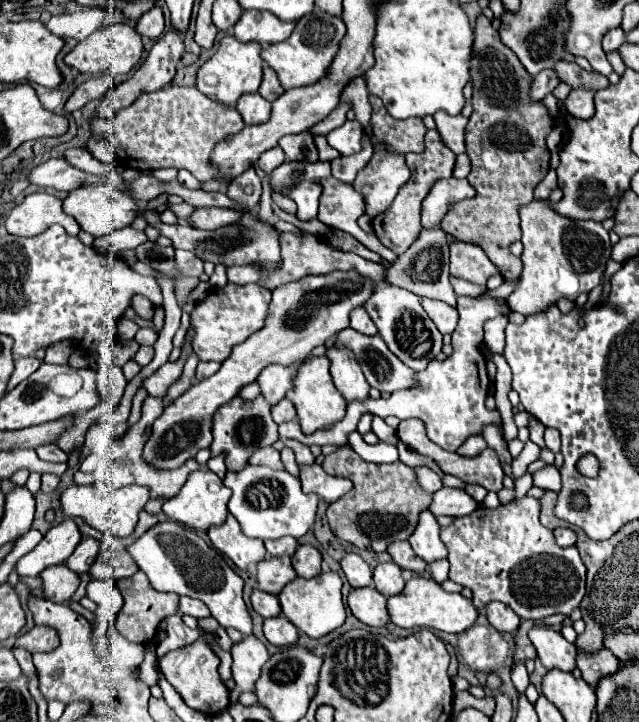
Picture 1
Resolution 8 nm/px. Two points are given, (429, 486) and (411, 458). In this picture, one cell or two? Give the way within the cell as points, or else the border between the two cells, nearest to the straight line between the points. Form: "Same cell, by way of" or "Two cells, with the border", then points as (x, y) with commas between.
Two cells, with the border (413, 469), (416, 466), (428, 466), (439, 474), (442, 479)

